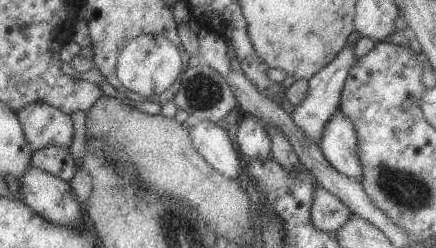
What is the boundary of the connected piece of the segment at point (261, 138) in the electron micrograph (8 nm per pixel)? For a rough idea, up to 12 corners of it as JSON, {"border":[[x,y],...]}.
{"border":[[240,114],[236,148],[246,160],[272,156],[262,122]]}

